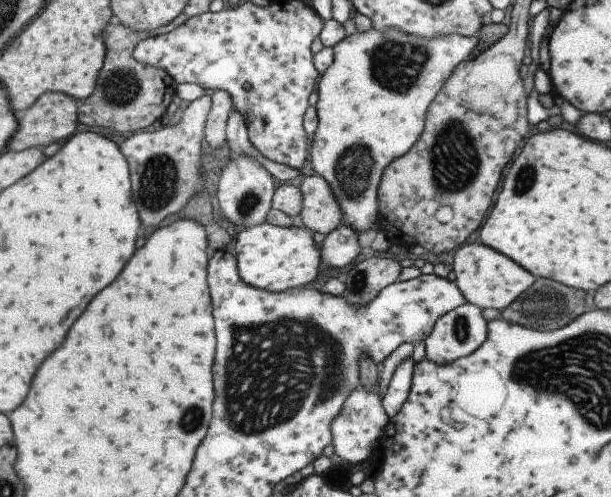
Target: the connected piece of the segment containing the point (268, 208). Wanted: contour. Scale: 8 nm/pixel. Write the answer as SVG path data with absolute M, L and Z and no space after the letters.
M231 153L227 165L221 170L217 182L217 200L223 216L238 226L245 228L264 225L273 208L273 196L276 192L274 175L253 156Z

